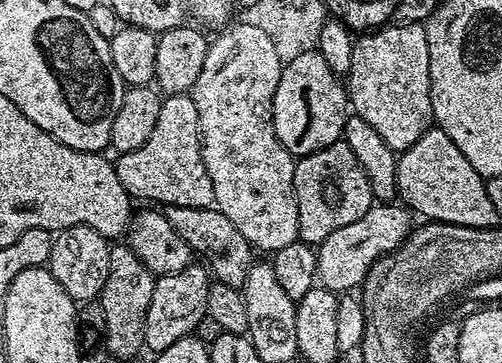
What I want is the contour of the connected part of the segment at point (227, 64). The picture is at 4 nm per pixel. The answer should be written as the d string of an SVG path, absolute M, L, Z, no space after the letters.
M248 22L236 24L217 34L222 36L212 37L207 58L203 58L203 70L199 70L191 95L195 110L199 110L201 153L215 190L215 207L232 221L254 250L272 254L299 240L299 210L293 185L295 157L279 142L273 125L273 99L279 86L283 61L275 50L275 42L259 30L259 26Z

